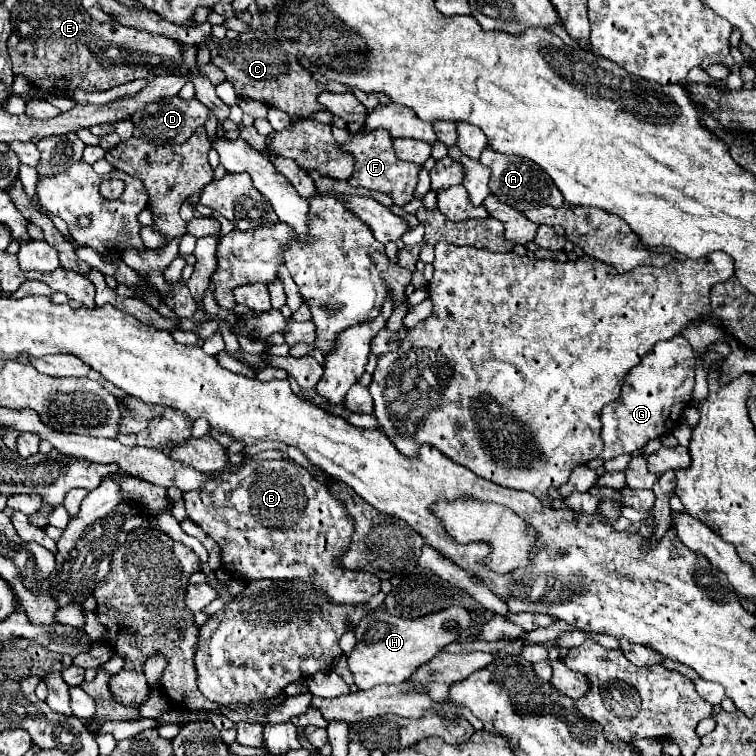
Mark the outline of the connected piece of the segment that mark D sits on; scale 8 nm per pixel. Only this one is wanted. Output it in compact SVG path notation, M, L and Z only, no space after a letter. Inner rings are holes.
M171 97L171 99L159 99L153 103L147 103L145 109L135 111L131 115L133 125L139 129L139 139L147 141L147 143L159 143L159 145L177 145L177 143L185 143L187 137L191 137L191 133L205 125L205 121L209 119L209 109L203 107L203 103L199 103L197 99L185 101L181 97Z

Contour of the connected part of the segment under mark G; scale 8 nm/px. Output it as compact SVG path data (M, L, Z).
M677 335L669 341L659 341L653 349L641 359L639 367L629 371L629 377L623 387L623 397L607 407L601 413L601 439L605 443L601 459L609 461L623 453L633 453L641 449L647 441L657 439L673 429L681 409L691 401L695 385L695 351L683 335Z

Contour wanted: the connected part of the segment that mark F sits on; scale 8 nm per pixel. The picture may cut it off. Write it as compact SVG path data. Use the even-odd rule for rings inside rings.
M383 129L371 131L371 133L359 131L359 133L355 133L351 143L345 143L341 147L345 151L353 153L353 157L355 157L355 171L349 177L351 185L381 191L381 193L389 195L393 199L393 203L399 207L403 207L405 203L409 203L413 199L419 167L415 163L403 163L401 159L395 157L395 151L391 147L391 135L387 135L387 131L383 131Z

